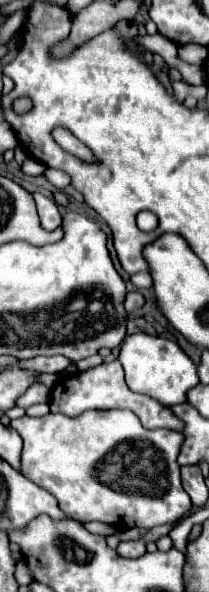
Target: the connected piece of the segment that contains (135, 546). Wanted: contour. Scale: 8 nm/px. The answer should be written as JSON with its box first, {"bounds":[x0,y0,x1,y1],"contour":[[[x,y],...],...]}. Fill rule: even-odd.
{"bounds":[118,539,146,557],"contour":[[[138,539],[138,541],[122,541],[118,545],[118,553],[122,557],[142,557],[146,553],[146,541]]]}

